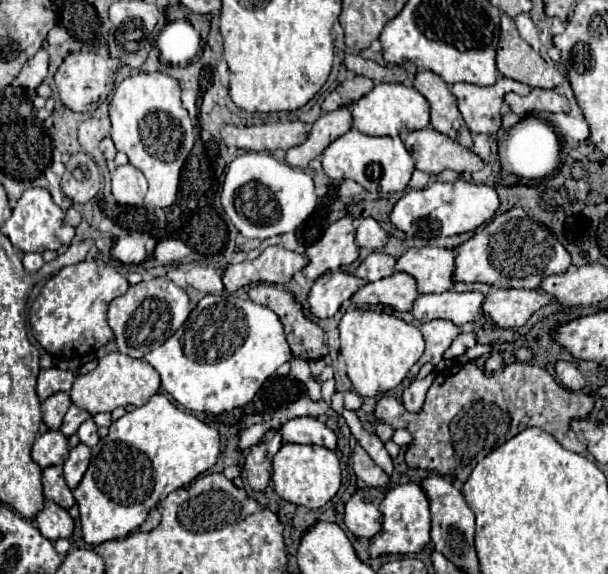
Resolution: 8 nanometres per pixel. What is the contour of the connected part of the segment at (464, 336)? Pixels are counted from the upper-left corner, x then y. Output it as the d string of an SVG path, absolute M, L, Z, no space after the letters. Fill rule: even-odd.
M460 333L454 343L448 347L448 351L444 353L444 357L460 357L464 355L468 349L472 349L478 343L476 333Z

